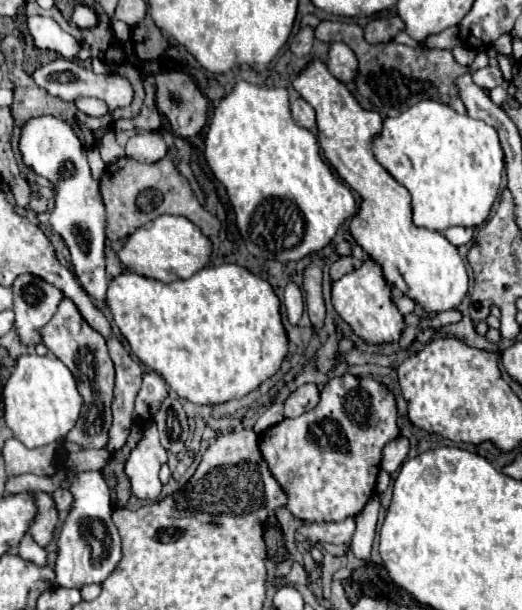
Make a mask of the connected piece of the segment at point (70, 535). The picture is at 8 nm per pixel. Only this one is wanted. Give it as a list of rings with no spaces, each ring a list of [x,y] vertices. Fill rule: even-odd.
[[[100,471],[78,473],[70,485],[74,503],[58,535],[58,559],[54,565],[56,585],[68,589],[80,589],[90,583],[102,583],[118,565],[122,557],[120,535],[112,523],[110,489]]]

